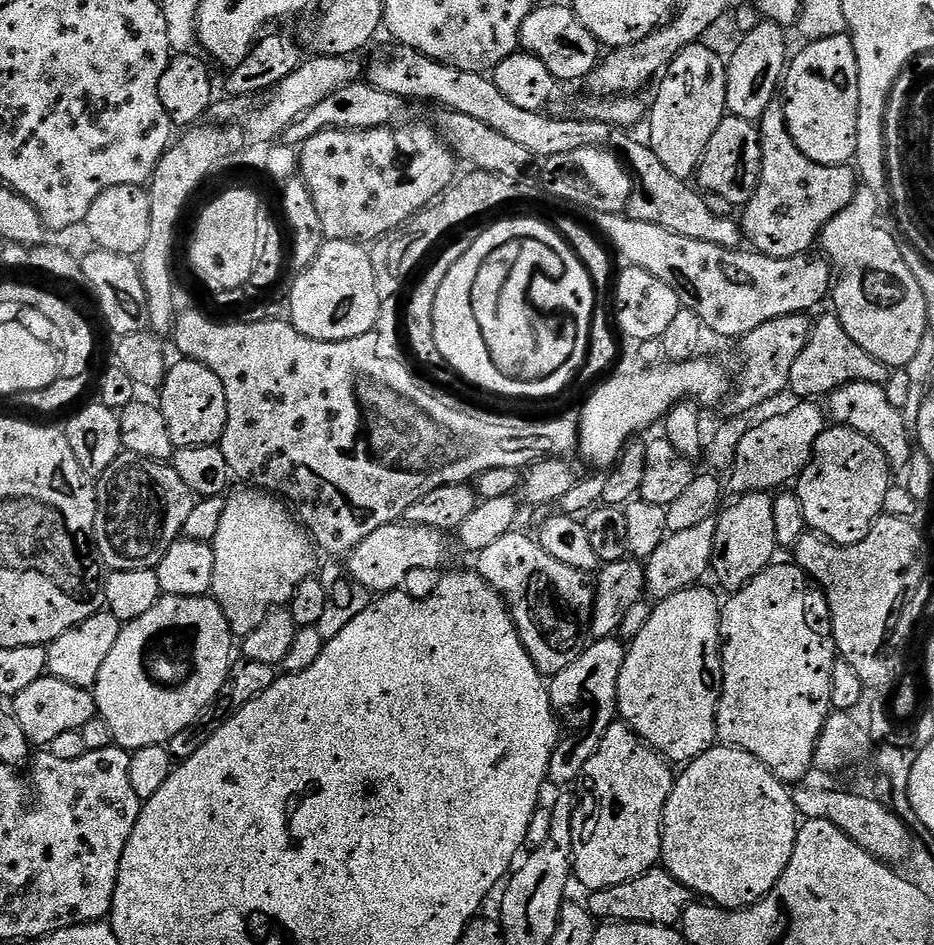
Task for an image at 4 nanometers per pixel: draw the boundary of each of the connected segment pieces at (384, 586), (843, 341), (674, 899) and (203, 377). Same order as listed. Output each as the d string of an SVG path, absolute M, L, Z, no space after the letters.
M403 523L378 526L374 534L369 534L358 542L358 546L346 557L346 571L357 584L369 594L387 594L397 591L400 584L411 572L419 568L436 568L448 556L448 544L445 533L436 528L414 526Z
M828 314L813 323L810 342L806 342L806 350L798 354L798 359L790 370L788 388L799 398L827 398L842 386L854 382L886 385L889 375L890 369L878 362L878 358L866 354L866 350L862 350L862 346L858 346L858 342L846 334L839 318Z
M657 866L642 873L638 878L592 892L589 897L586 907L600 922L676 926L683 921L684 911L688 909L690 890L682 882L678 882L678 878L671 876L667 868Z
M187 358L177 361L169 367L168 376L158 392L158 407L166 418L166 426L170 426L170 438L176 449L219 445L228 421L226 390L222 390L222 382L218 382L218 374L202 366L202 362Z

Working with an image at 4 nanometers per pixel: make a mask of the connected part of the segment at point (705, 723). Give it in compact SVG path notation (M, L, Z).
M702 587L683 589L653 607L650 622L646 622L646 626L642 626L642 630L631 637L627 645L622 674L618 678L616 707L619 719L665 760L677 765L680 763L680 766L697 760L718 740L716 715L720 705L720 689L724 686L724 658L720 639L722 600L710 589Z

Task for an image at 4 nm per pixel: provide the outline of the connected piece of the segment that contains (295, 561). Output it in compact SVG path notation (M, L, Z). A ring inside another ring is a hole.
M255 486L241 489L227 497L218 534L210 543L214 550L211 595L233 633L243 638L262 626L269 612L287 605L300 583L315 573L318 549L283 499Z

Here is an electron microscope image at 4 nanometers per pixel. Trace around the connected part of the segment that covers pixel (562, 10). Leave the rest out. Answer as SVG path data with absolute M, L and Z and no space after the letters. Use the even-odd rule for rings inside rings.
M541 3L522 22L520 27L519 47L534 58L538 58L550 70L552 77L558 82L564 80L587 81L596 71L602 60L600 41L582 26L576 12L567 4Z

